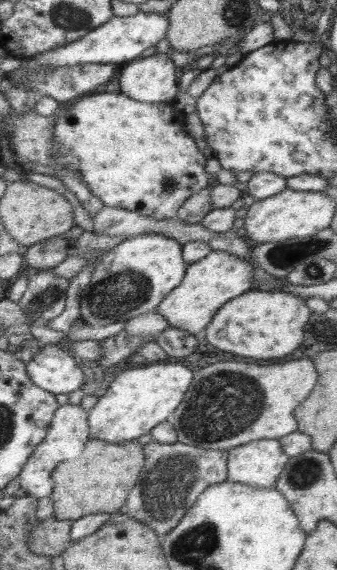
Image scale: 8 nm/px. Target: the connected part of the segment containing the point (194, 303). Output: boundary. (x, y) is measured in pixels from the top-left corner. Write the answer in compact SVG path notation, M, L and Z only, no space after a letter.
M213 251L207 258L189 266L186 280L178 286L157 310L169 320L172 326L199 334L214 321L219 310L234 298L242 297L255 288L255 260L246 260L238 254Z

